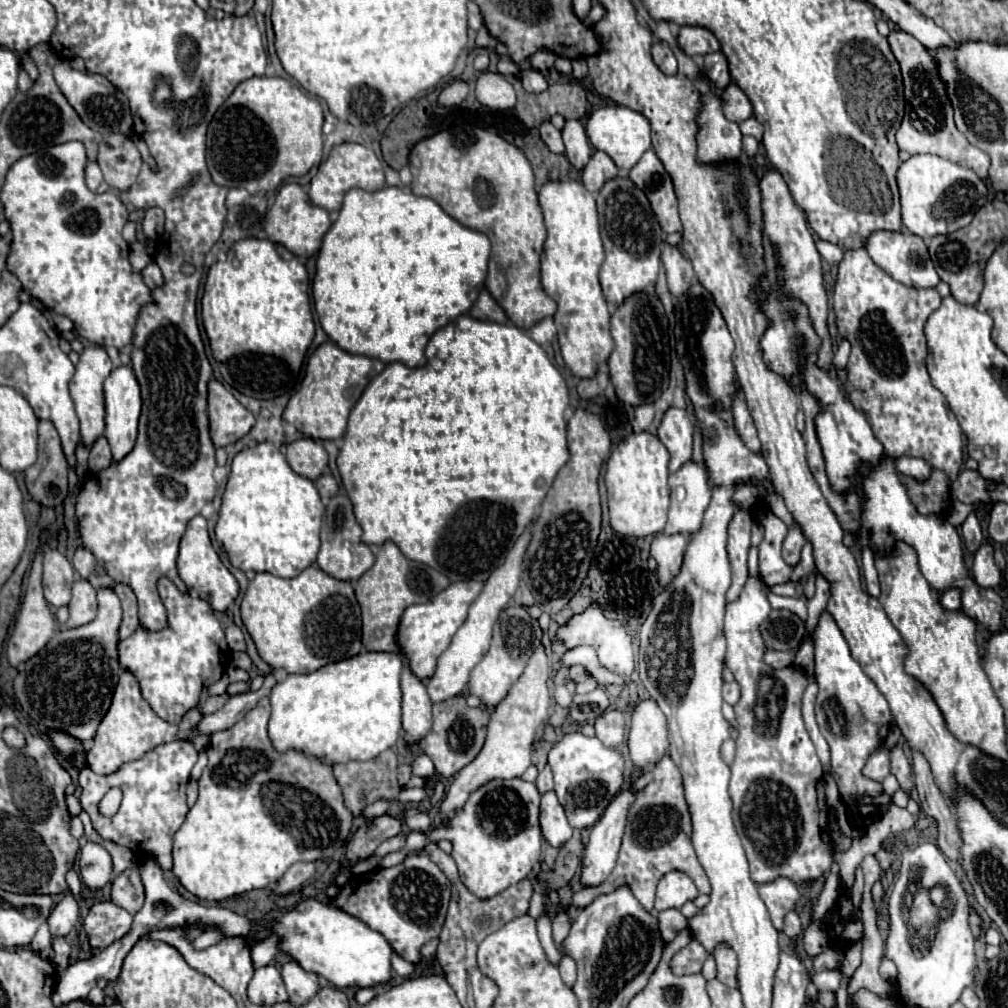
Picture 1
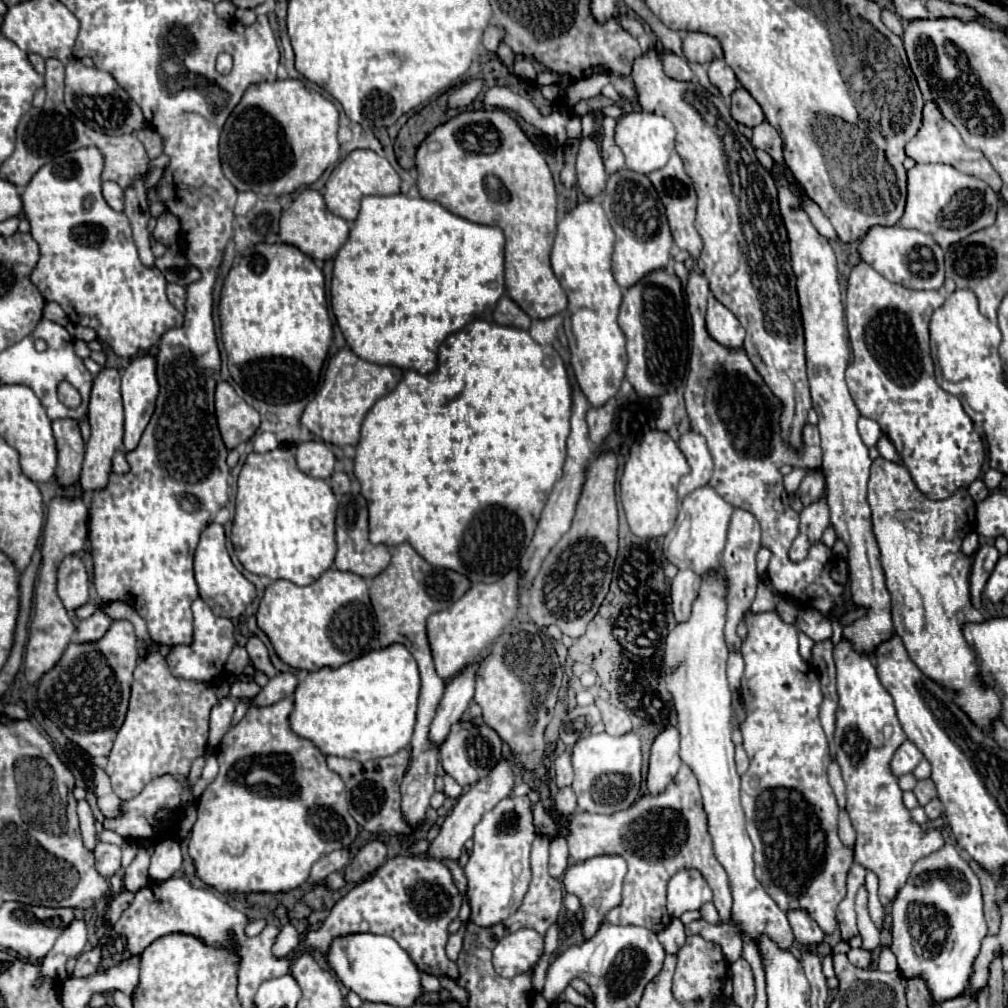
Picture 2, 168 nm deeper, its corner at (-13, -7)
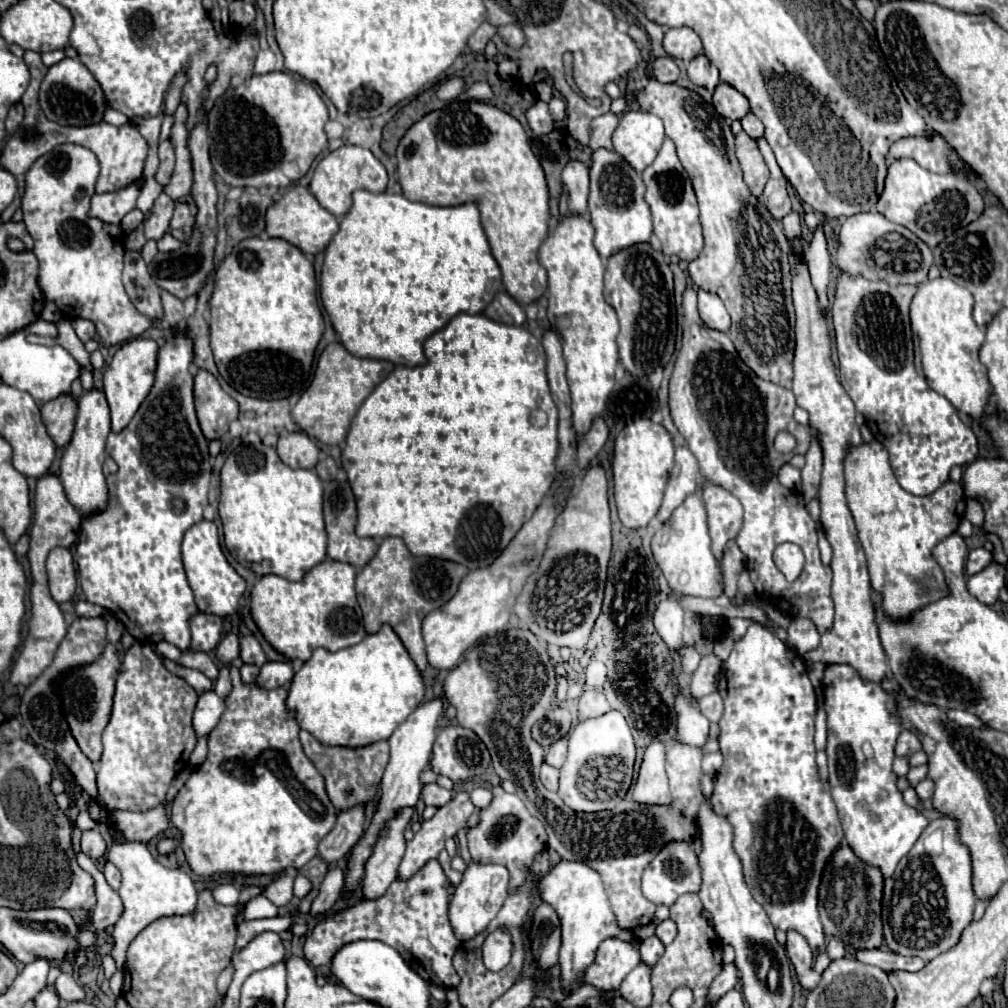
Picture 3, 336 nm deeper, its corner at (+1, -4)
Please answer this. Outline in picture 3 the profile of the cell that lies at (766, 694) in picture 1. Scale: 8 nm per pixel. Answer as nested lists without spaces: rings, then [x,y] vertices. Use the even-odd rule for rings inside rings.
[[[750,625],[746,635],[734,643],[734,649],[730,653],[730,657],[726,659],[726,663],[722,665],[722,673],[720,673],[720,685],[718,689],[724,695],[724,713],[722,719],[718,721],[720,725],[720,753],[724,755],[724,763],[720,767],[720,771],[716,773],[716,785],[714,785],[714,793],[712,793],[712,807],[716,813],[728,817],[728,821],[734,825],[734,849],[738,853],[738,857],[742,859],[744,865],[744,879],[748,889],[752,891],[752,895],[756,897],[756,901],[760,901],[760,905],[764,905],[772,925],[780,931],[798,931],[800,935],[804,935],[804,939],[808,941],[810,949],[814,953],[818,953],[820,949],[824,949],[826,945],[826,937],[820,929],[820,917],[818,917],[818,885],[820,885],[820,877],[824,871],[824,865],[828,863],[828,857],[832,855],[832,849],[836,849],[836,845],[840,845],[844,841],[844,833],[840,827],[840,819],[838,819],[838,811],[836,805],[830,797],[830,783],[820,779],[818,773],[818,765],[816,765],[816,747],[814,747],[814,719],[816,719],[816,693],[814,687],[808,679],[806,667],[796,667],[798,663],[798,655],[794,653],[794,649],[790,649],[786,643],[782,643],[776,635],[772,635],[770,631],[766,631],[760,625]]]

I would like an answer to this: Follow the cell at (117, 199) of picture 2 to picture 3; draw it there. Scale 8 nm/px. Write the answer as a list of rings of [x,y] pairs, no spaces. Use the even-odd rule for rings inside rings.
[[[140,179],[138,183],[132,183],[132,185],[124,187],[124,189],[114,191],[114,193],[104,193],[104,195],[96,193],[92,197],[90,215],[104,221],[104,223],[120,225],[122,217],[136,207],[136,199],[140,195],[142,185],[144,185],[144,181]]]

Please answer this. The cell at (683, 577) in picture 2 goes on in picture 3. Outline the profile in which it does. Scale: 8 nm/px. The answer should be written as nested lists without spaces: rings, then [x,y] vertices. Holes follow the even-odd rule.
[[[672,597],[664,599],[654,613],[654,627],[670,651],[680,651],[684,645],[682,625],[684,625],[684,611],[678,605],[678,601]]]

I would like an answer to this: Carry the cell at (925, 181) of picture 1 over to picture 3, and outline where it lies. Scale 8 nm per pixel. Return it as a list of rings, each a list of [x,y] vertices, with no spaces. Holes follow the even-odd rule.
[[[896,159],[888,167],[886,185],[874,209],[886,219],[908,227],[930,249],[934,249],[944,237],[952,235],[958,227],[976,221],[976,217],[980,217],[980,213],[984,211],[984,201],[976,185],[960,175],[936,175],[922,169],[912,159]]]

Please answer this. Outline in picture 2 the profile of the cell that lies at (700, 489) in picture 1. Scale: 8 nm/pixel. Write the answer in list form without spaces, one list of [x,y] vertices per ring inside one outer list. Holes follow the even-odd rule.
[[[700,486],[690,492],[680,506],[680,514],[674,528],[664,538],[664,554],[676,568],[690,568],[698,576],[706,574],[710,568],[720,568],[720,556],[726,544],[728,526],[732,520],[734,506],[726,502],[712,486]]]

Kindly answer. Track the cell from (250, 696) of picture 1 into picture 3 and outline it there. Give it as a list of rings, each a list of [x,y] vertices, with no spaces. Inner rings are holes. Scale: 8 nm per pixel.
[[[268,661],[266,665],[262,665],[256,683],[264,685],[264,689],[274,689],[274,687],[282,687],[284,683],[288,685],[292,677],[294,671],[290,661]]]

